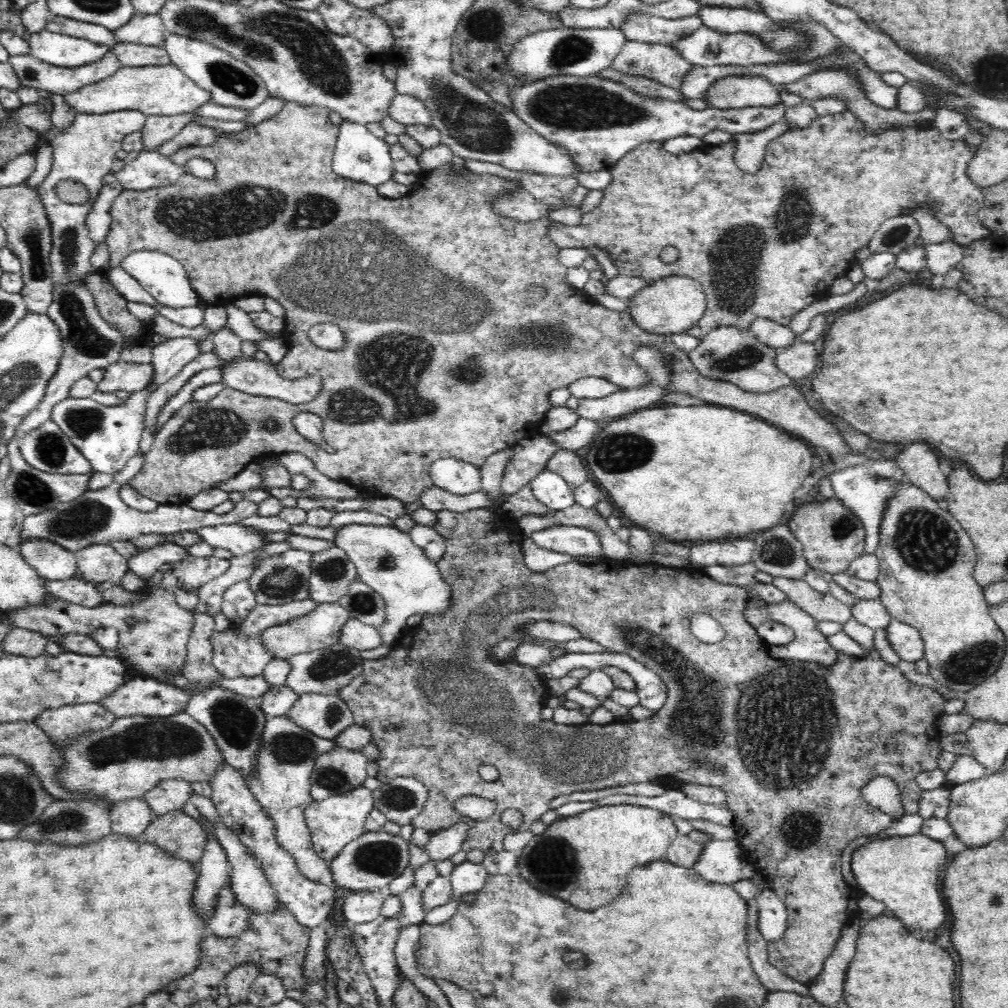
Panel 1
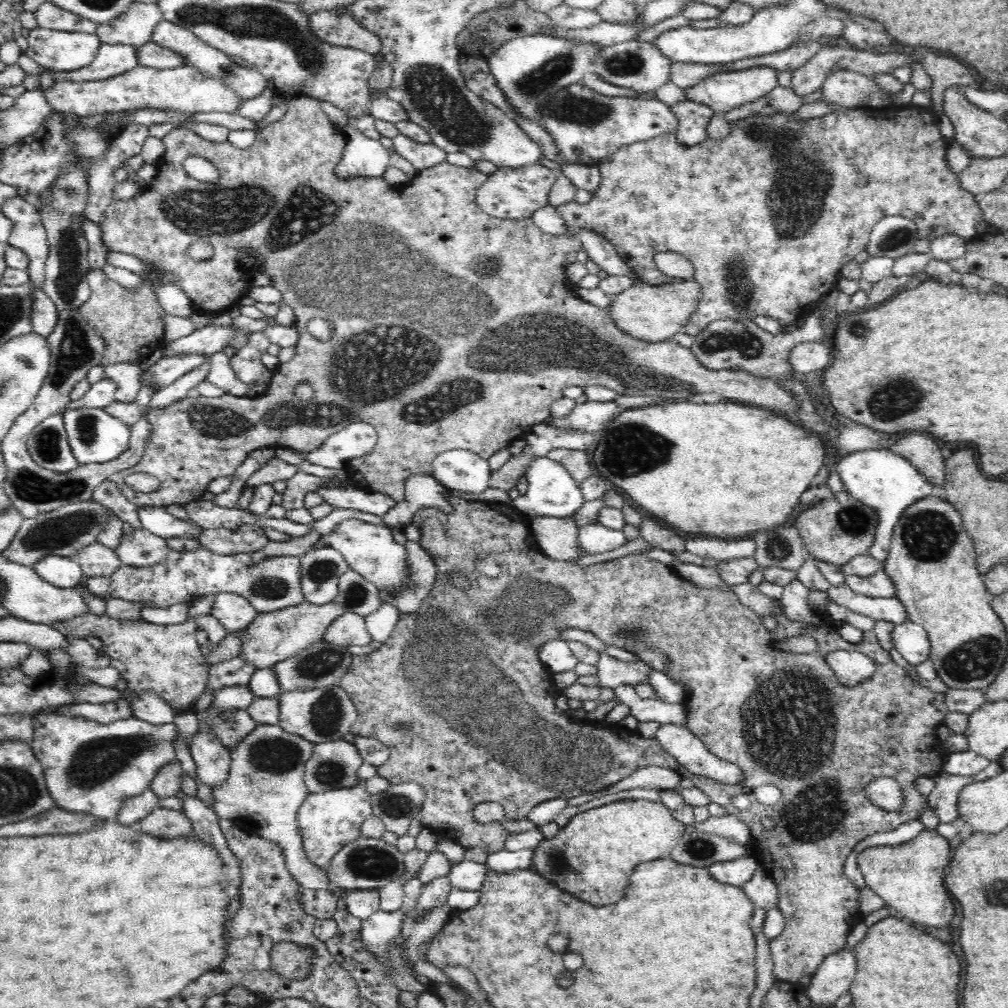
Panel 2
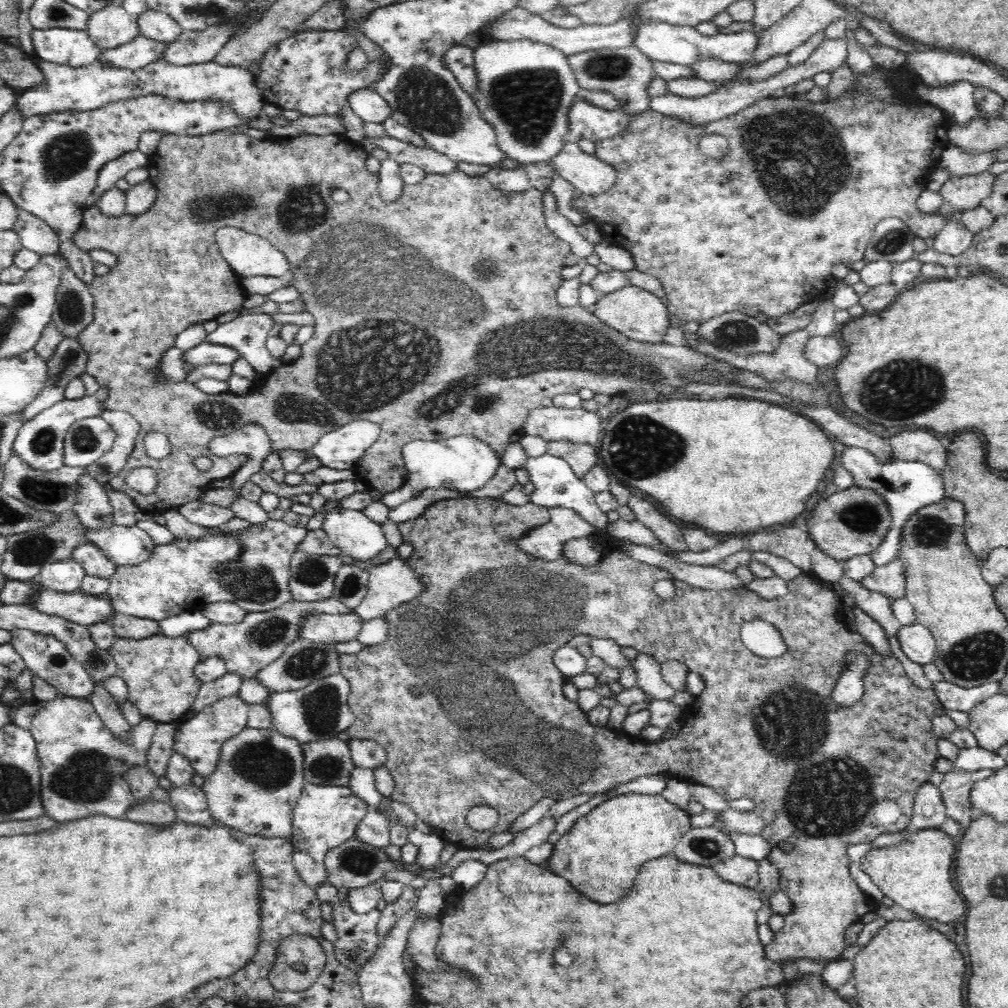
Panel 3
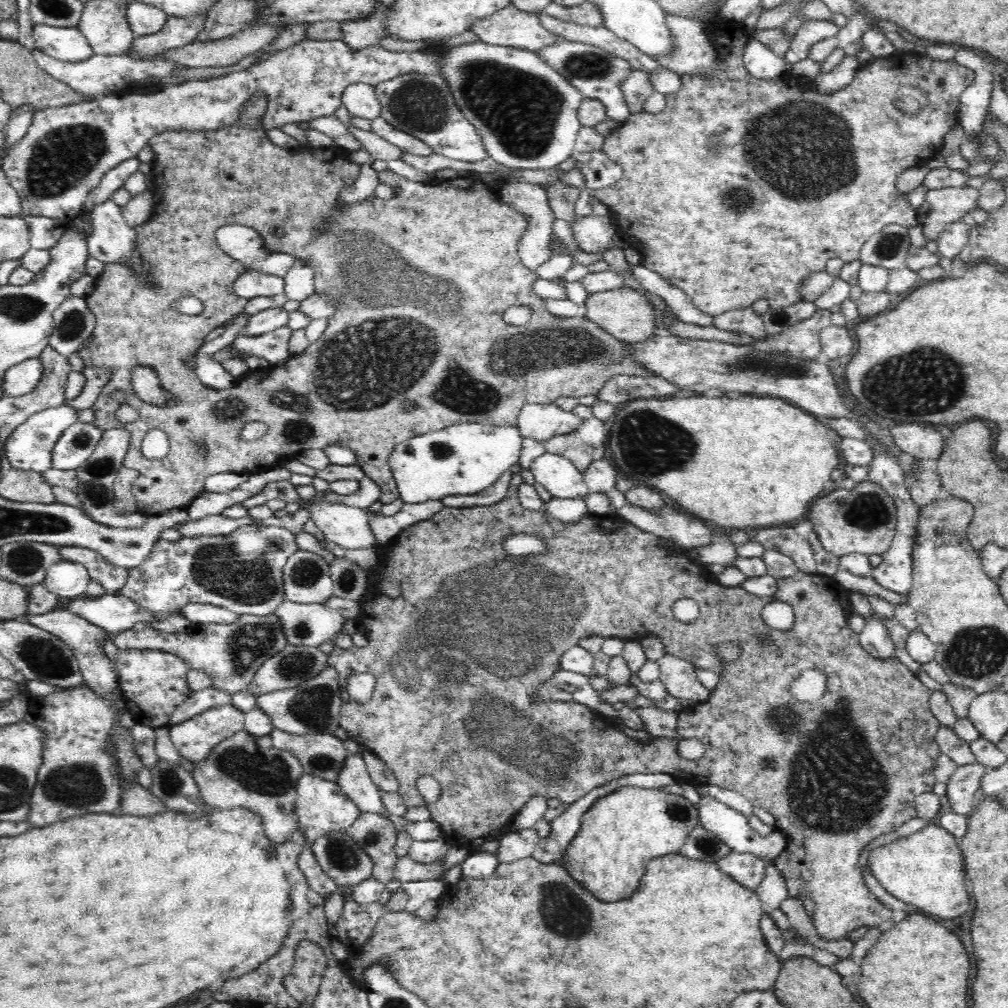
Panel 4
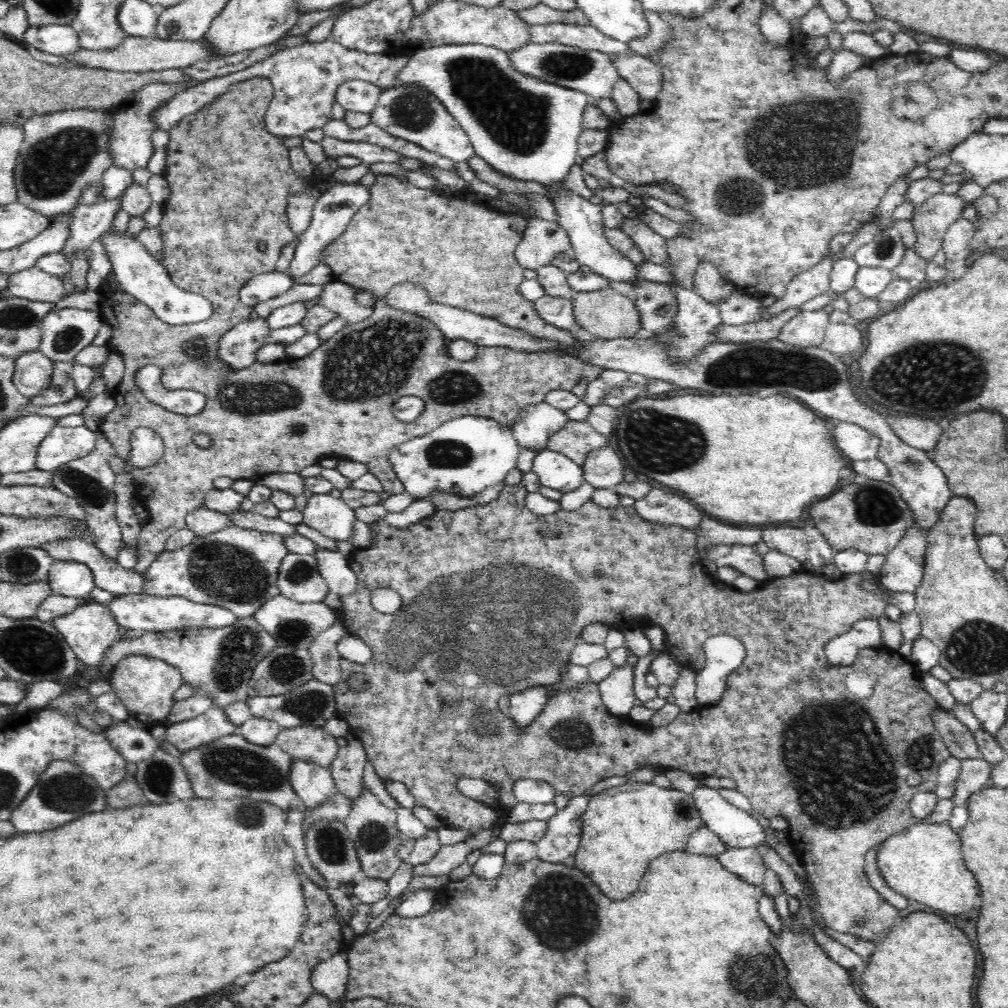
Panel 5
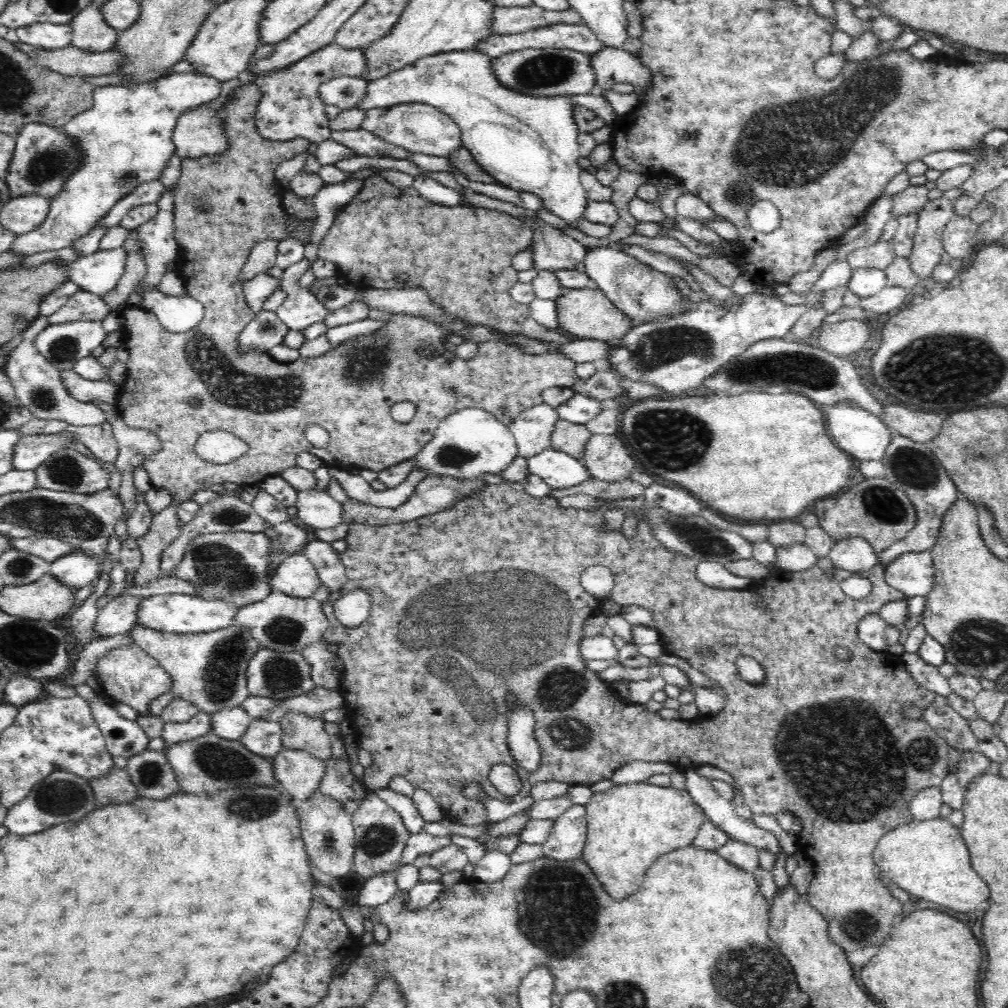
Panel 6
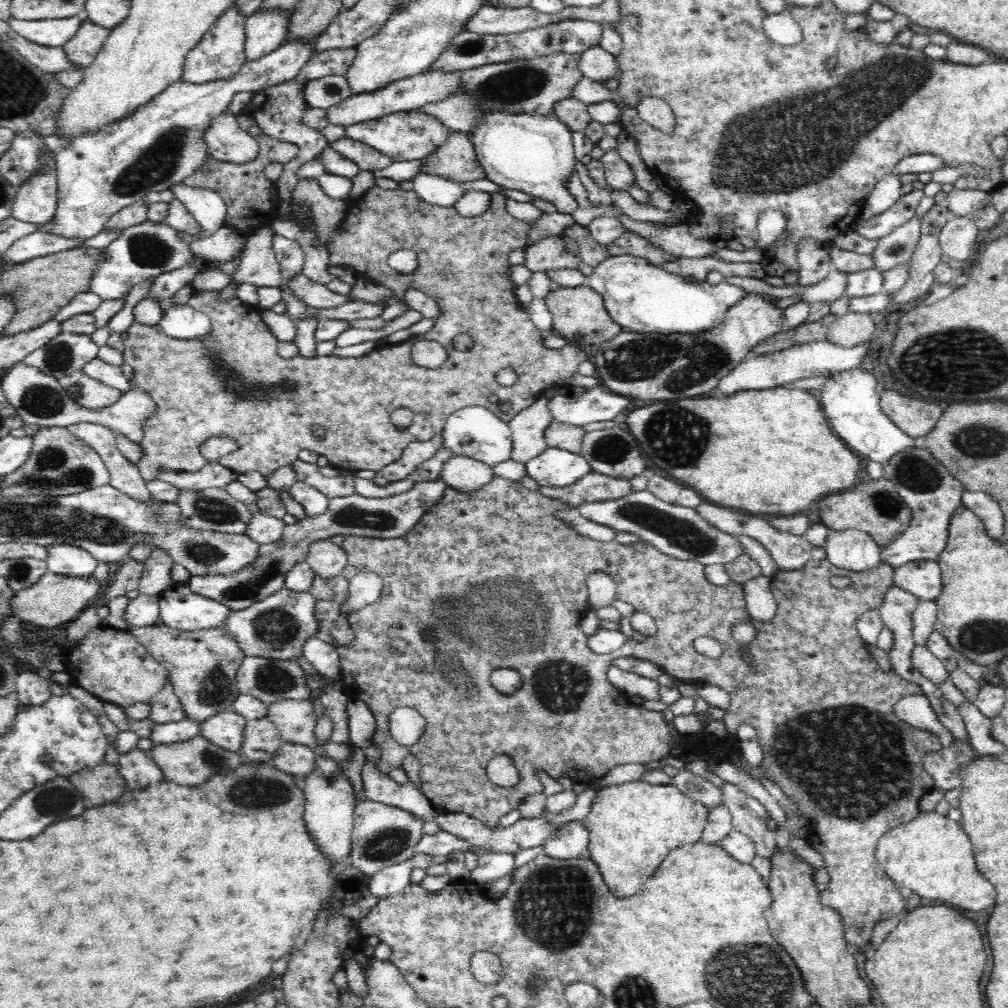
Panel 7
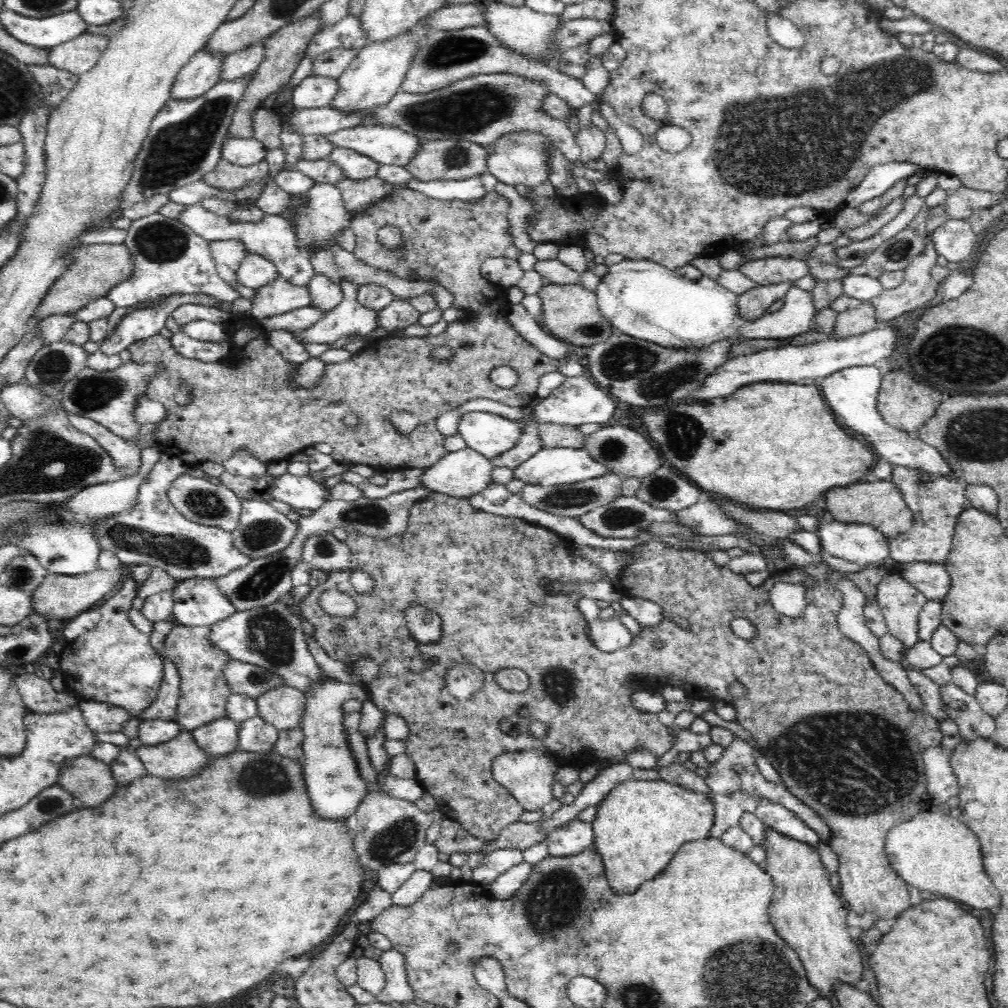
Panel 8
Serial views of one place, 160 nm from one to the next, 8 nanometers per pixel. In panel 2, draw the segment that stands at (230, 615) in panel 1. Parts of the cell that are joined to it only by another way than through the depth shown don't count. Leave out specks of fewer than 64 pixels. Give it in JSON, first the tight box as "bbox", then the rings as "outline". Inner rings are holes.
{"bbox":[211,592,258,632],"outline":[[[234,592],[219,593],[211,612],[224,626],[227,632],[246,628],[258,616],[258,611],[244,596]]]}

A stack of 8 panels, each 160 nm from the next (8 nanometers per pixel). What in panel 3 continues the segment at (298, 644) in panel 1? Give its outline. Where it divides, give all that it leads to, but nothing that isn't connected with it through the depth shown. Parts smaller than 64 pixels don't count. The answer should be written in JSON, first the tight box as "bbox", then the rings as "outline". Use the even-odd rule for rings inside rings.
{"bbox":[188,597,349,679],"outline":[[[335,597],[315,602],[292,600],[272,611],[249,612],[242,622],[236,624],[212,623],[204,630],[193,631],[188,639],[201,656],[221,656],[225,658],[228,672],[235,672],[244,679],[252,678],[280,658],[289,644],[301,638],[304,619],[310,615],[346,612],[349,609]]]}

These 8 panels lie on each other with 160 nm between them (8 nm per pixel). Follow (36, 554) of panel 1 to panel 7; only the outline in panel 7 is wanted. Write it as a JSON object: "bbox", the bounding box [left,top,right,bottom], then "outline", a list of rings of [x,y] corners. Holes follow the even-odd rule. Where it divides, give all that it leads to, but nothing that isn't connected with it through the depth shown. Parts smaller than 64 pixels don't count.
{"bbox":[47,544,99,577],"outline":[[[51,544],[47,549],[47,570],[57,575],[92,577],[99,563],[88,551],[76,545]]]}

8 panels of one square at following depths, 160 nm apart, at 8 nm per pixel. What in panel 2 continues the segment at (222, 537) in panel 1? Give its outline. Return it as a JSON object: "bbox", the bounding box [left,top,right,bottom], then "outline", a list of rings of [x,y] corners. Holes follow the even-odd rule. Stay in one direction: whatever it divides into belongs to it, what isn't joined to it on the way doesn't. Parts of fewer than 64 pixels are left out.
{"bbox":[138,505,204,540],"outline":[[[138,505],[138,518],[149,532],[166,540],[170,538],[192,538],[198,540],[204,529],[186,518],[176,518],[166,507]]]}

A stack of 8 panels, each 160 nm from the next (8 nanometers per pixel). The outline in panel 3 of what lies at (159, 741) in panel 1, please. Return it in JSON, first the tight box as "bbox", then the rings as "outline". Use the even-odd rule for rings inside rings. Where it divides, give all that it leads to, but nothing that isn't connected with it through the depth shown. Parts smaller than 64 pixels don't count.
{"bbox":[13,696,158,823],"outline":[[[59,696],[51,701],[24,702],[14,714],[13,724],[30,731],[34,738],[41,764],[41,797],[48,816],[62,823],[92,815],[124,818],[132,804],[131,786],[125,774],[147,764],[149,748],[156,736],[158,723],[155,720],[143,717],[126,734],[116,737],[89,700]]]}

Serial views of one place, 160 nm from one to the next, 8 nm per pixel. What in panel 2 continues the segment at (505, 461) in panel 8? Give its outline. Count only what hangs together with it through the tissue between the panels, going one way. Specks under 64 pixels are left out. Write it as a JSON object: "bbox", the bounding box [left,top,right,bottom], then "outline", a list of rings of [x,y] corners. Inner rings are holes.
{"bbox":[544,400,618,435],"outline":[[[615,400],[610,402],[586,401],[576,405],[568,418],[560,421],[550,420],[548,417],[544,422],[560,428],[566,428],[566,426],[581,428],[590,434],[599,435],[605,425],[614,420],[618,412],[618,404]]]}

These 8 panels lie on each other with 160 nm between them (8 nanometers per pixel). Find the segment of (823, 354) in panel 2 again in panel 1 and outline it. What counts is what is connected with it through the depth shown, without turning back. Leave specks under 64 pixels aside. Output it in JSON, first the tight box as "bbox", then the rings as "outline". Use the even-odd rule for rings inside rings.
{"bbox":[774,339,820,382],"outline":[[[799,339],[792,346],[778,350],[774,363],[794,382],[807,378],[811,372],[818,370],[820,364],[814,344]]]}

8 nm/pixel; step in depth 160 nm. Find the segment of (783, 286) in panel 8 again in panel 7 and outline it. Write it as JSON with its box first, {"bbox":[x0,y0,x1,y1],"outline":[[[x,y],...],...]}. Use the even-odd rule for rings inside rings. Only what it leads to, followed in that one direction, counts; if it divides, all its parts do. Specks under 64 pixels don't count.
{"bbox":[596,295,786,400],"outline":[[[748,295],[731,306],[724,314],[722,322],[718,326],[712,326],[710,330],[662,334],[624,329],[612,340],[596,347],[596,374],[610,390],[636,400],[670,400],[670,398],[678,400],[678,398],[711,395],[712,388],[717,386],[719,380],[750,357],[757,344],[786,330],[784,313],[784,308],[762,299],[760,295]]]}

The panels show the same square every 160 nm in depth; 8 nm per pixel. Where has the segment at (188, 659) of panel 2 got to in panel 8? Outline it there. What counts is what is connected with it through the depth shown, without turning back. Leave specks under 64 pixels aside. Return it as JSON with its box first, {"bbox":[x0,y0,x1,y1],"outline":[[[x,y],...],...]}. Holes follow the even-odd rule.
{"bbox":[59,572,165,717],"outline":[[[130,572],[125,574],[117,592],[98,607],[101,619],[94,628],[69,641],[59,654],[61,673],[69,692],[88,701],[112,703],[138,717],[152,704],[164,676],[165,664],[151,643],[151,633],[140,632],[128,619],[138,584]]]}

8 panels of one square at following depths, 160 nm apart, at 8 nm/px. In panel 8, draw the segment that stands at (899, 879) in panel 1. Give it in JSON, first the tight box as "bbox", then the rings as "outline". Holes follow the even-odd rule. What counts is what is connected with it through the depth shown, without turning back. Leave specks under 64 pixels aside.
{"bbox":[884,807,1000,910],"outline":[[[936,807],[922,811],[910,820],[898,824],[896,828],[891,828],[884,840],[884,851],[886,851],[886,858],[892,869],[896,871],[896,875],[905,883],[924,890],[924,894],[927,896],[930,892],[938,892],[940,896],[954,898],[954,900],[964,902],[964,904],[978,908],[978,910],[992,908],[992,906],[1000,904],[1000,894],[982,868],[982,852],[980,852],[978,838],[974,836],[974,832],[965,822],[959,818],[952,818]]]}

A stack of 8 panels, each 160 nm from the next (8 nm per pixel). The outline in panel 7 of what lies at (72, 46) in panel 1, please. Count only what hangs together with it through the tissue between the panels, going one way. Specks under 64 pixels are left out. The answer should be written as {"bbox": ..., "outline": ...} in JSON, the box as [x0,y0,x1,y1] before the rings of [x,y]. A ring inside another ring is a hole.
{"bbox":[9,16,83,47],"outline":[[[72,16],[71,18],[56,20],[16,20],[10,18],[9,24],[18,35],[23,36],[29,42],[40,44],[41,46],[64,47],[76,35],[82,22],[83,19],[81,17]]]}

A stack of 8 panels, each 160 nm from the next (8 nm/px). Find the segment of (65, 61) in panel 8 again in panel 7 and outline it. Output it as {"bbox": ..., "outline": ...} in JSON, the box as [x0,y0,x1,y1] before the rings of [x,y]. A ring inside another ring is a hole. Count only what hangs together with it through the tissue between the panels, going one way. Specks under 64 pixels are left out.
{"bbox":[63,16,111,67],"outline":[[[88,16],[82,19],[80,29],[63,48],[68,58],[74,61],[74,65],[88,67],[96,60],[111,30],[98,27],[88,19]]]}

